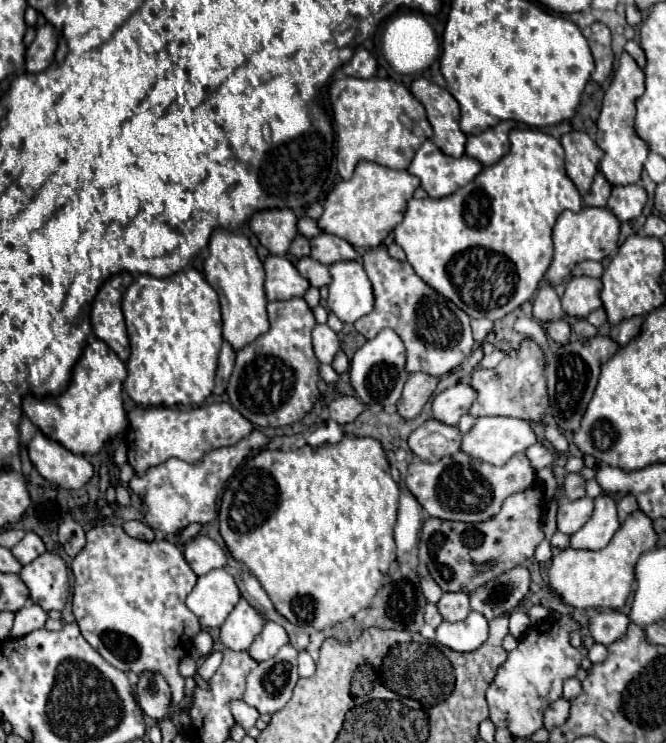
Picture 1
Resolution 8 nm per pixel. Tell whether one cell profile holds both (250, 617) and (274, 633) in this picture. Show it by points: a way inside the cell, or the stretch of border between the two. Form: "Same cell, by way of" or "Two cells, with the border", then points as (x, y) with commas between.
Two cells, with the border (248, 650), (255, 637), (258, 637), (259, 633), (263, 631), (266, 621)

